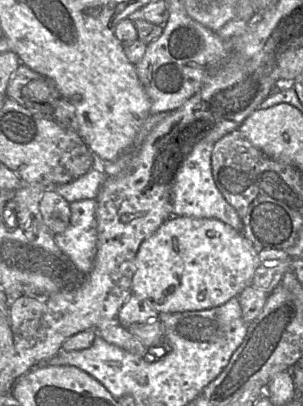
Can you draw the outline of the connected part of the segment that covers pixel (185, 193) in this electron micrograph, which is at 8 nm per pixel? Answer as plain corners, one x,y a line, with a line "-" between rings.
203,141
195,145
179,167
171,191
172,216
217,219
240,232
242,221
237,211
225,200
217,188
211,166
213,142

